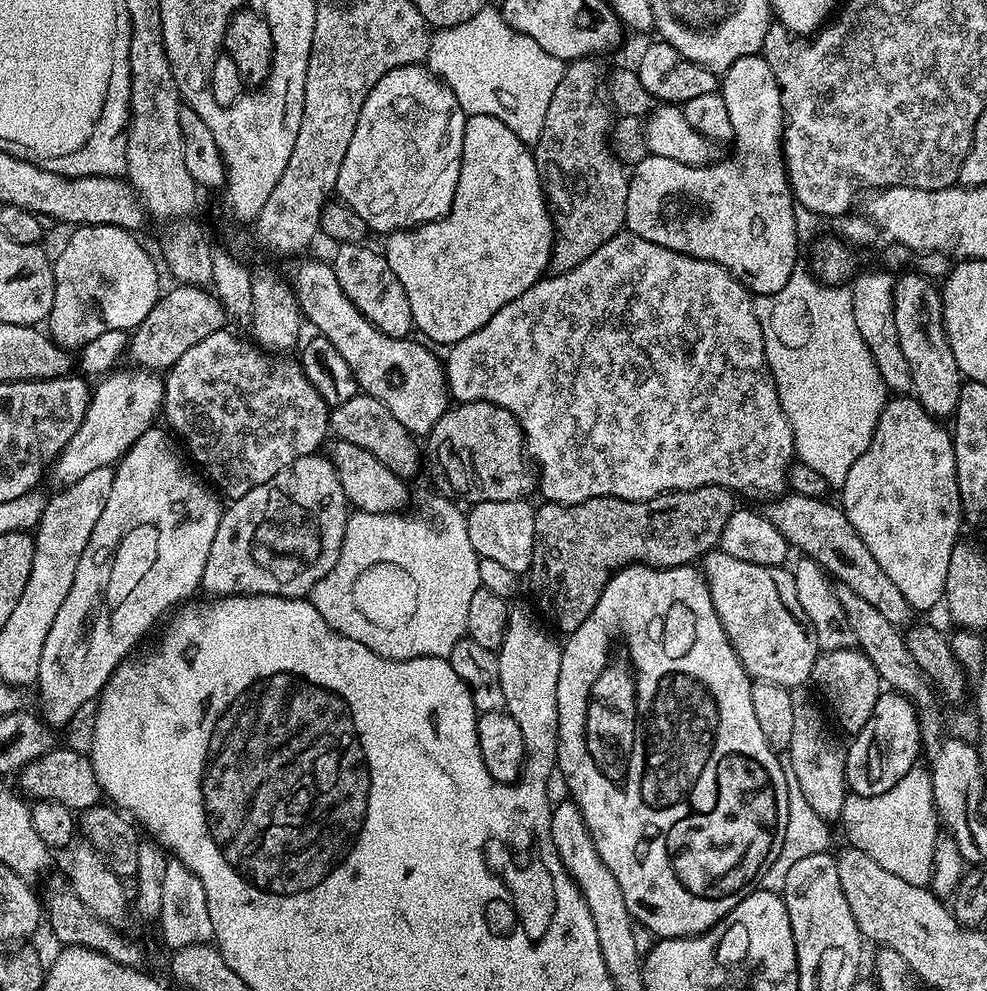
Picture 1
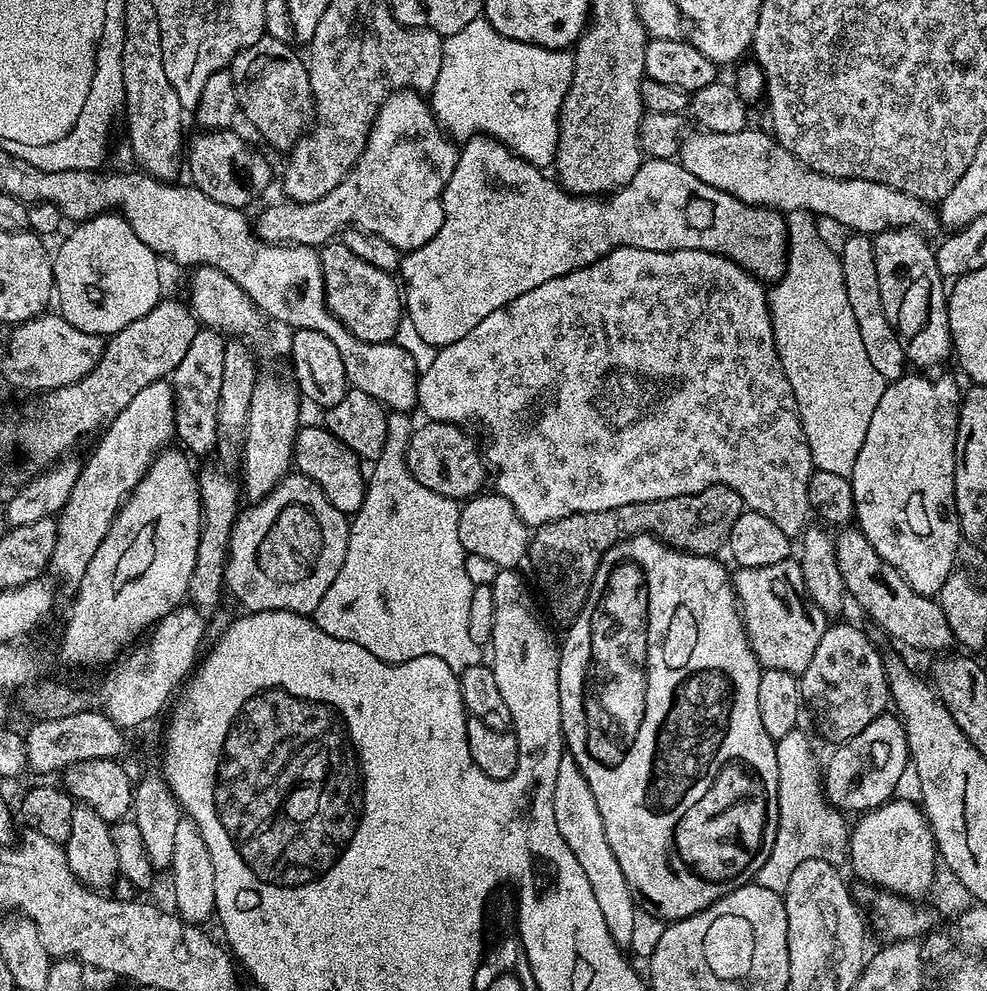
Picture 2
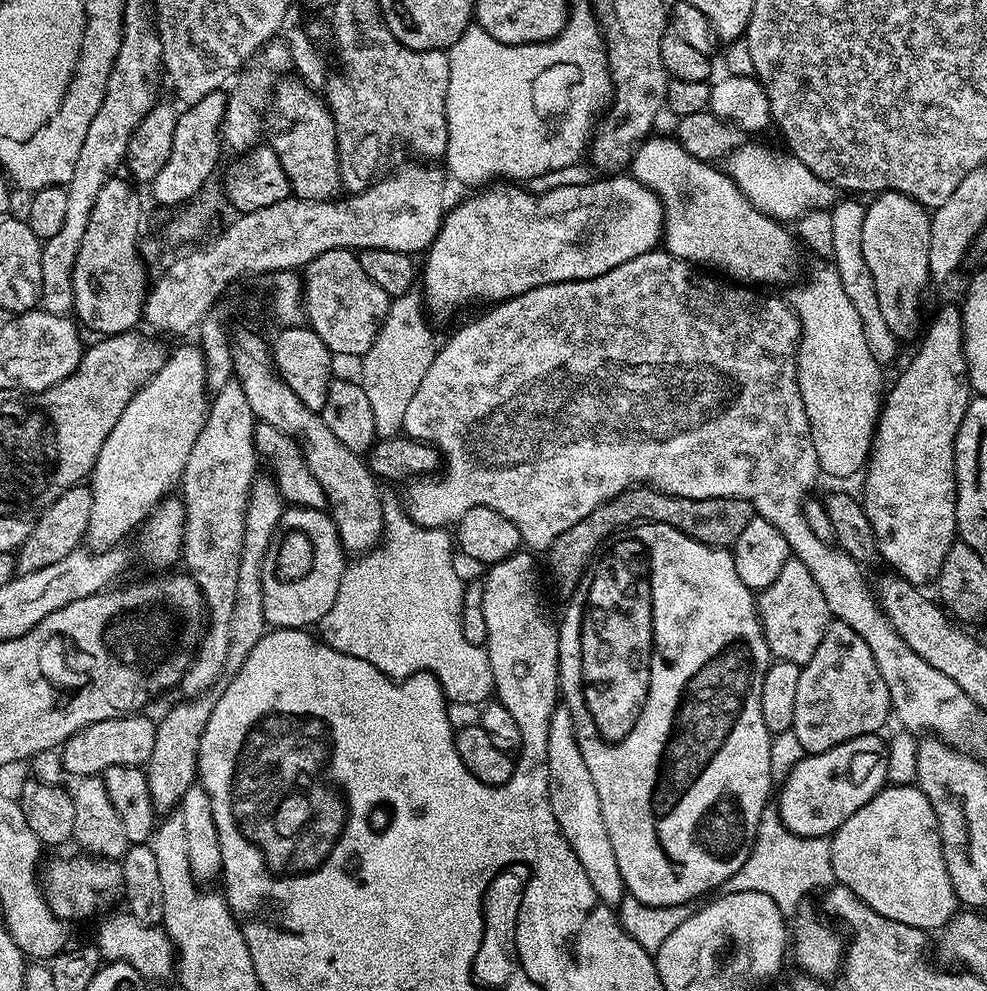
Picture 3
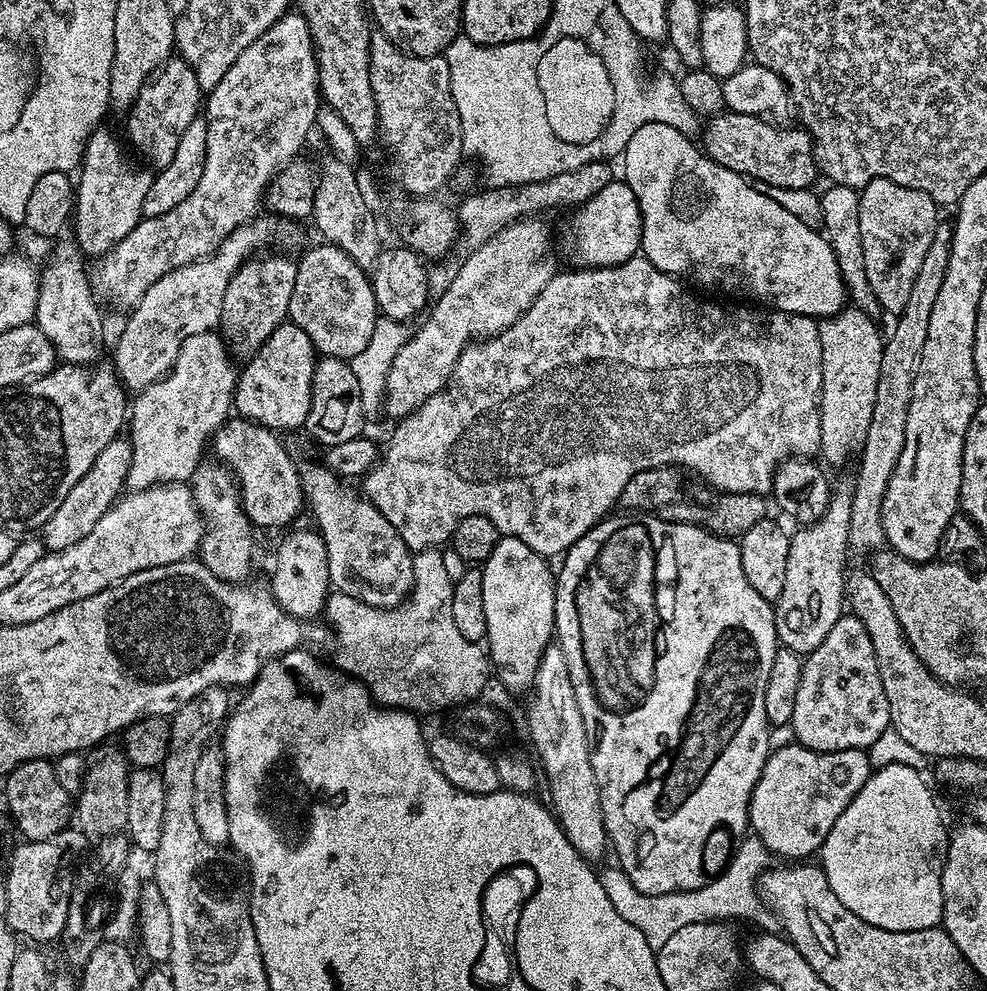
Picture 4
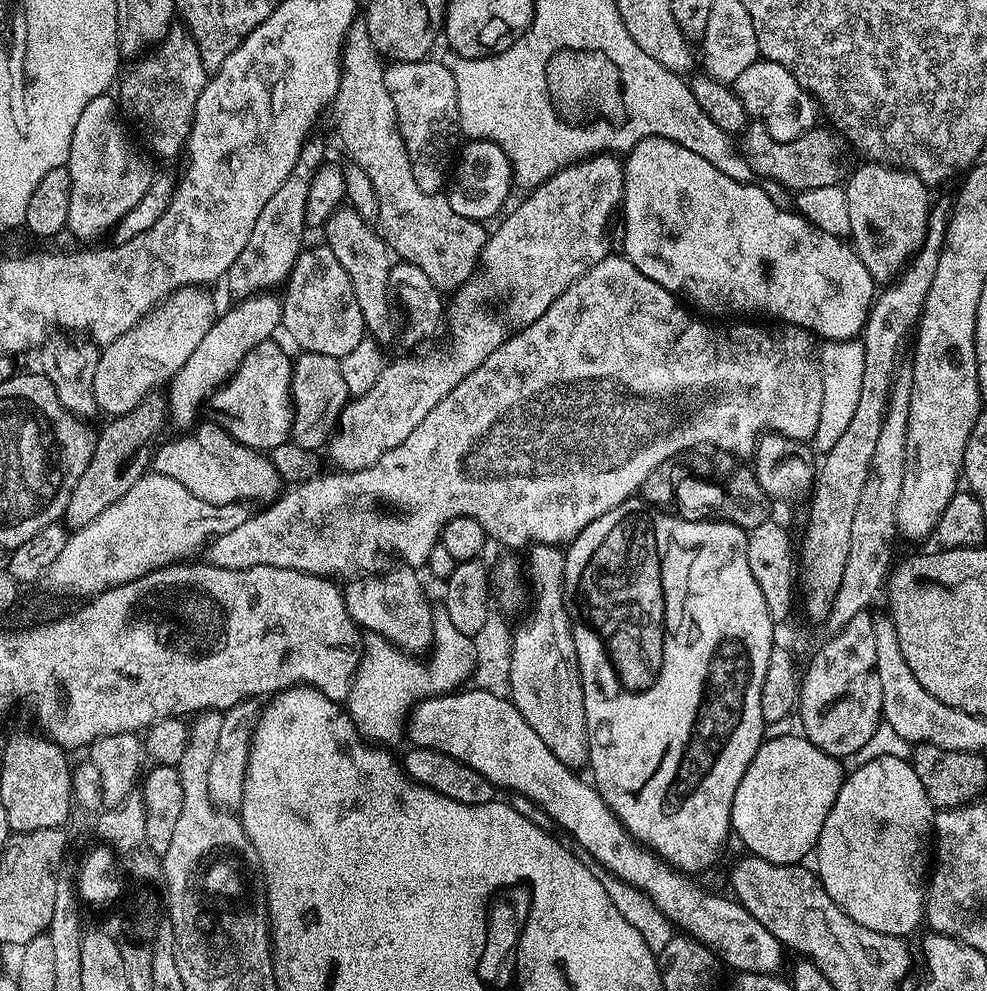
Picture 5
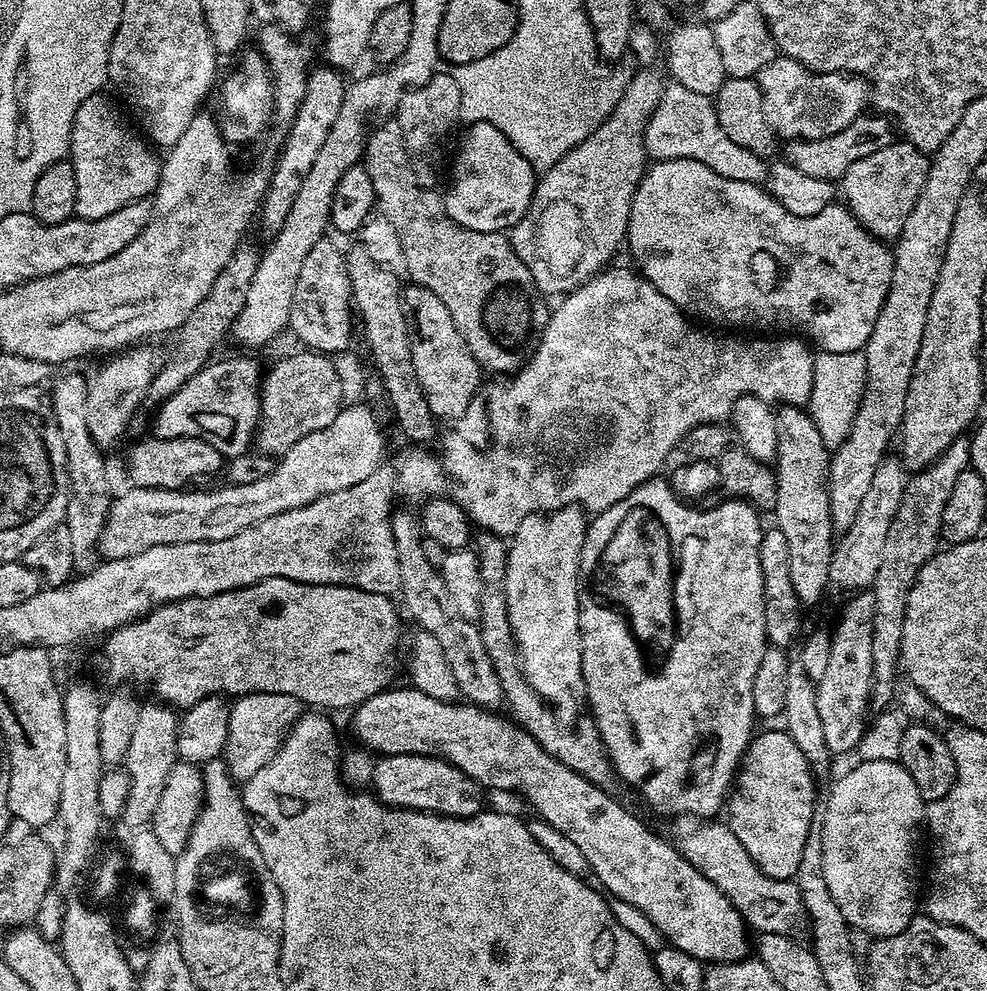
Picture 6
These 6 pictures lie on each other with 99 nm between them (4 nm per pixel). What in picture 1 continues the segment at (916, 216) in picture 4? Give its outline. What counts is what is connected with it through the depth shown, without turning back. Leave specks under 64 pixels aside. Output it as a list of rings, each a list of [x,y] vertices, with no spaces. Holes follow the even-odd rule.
[[[916,270],[905,271],[901,276],[904,277],[895,281],[892,290],[894,326],[898,326],[898,346],[902,346],[902,354],[910,365],[911,395],[931,416],[951,417],[958,406],[962,377],[944,329],[941,289],[929,277],[920,275]]]

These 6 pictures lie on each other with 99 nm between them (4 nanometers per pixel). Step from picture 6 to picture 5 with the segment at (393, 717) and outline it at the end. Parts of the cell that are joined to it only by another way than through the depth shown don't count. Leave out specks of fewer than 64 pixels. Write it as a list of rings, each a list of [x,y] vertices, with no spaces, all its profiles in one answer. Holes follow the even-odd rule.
[[[475,686],[443,696],[425,696],[412,705],[406,717],[406,728],[407,724],[408,736],[415,747],[446,754],[470,766],[470,770],[478,770],[478,774],[497,789],[508,788],[509,793],[517,792],[534,801],[537,809],[550,817],[557,829],[565,828],[577,840],[575,843],[592,855],[595,863],[645,892],[683,935],[705,944],[733,968],[733,973],[776,974],[781,971],[786,949],[780,940],[731,895],[707,892],[692,881],[695,879],[691,875],[677,871],[632,839],[624,823],[606,806],[595,787],[554,758],[550,746],[534,734],[530,722],[522,718],[511,699],[498,698]]]

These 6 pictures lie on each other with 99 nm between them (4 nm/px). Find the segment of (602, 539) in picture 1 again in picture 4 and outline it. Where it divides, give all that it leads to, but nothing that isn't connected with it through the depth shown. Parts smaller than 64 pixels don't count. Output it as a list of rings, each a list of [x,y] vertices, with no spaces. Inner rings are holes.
[[[675,466],[642,470],[638,474],[634,474],[634,478],[630,478],[630,482],[626,482],[618,501],[619,507],[624,510],[635,510],[640,514],[657,516],[675,524],[693,524],[706,529],[707,532],[714,533],[715,536],[729,538],[744,536],[746,530],[750,530],[750,526],[754,526],[769,515],[768,508],[764,505],[766,502],[764,496],[759,496],[753,492],[717,492],[715,488],[701,486],[699,483],[696,483],[697,485],[691,484],[690,481],[684,480],[684,476],[685,473]]]

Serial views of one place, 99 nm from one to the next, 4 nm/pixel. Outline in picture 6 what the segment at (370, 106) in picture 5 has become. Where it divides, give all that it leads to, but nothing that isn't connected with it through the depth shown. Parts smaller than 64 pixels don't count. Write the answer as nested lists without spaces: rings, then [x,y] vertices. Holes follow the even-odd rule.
[[[395,118],[385,119],[369,131],[362,163],[374,182],[379,211],[398,232],[402,252],[405,254],[407,275],[412,276],[415,283],[442,298],[446,310],[450,310],[450,318],[454,318],[454,326],[458,326],[458,334],[462,334],[470,354],[474,354],[481,369],[488,371],[489,368],[496,372],[492,374],[519,372],[544,333],[550,315],[550,304],[544,293],[538,290],[534,274],[530,274],[526,262],[522,262],[522,258],[518,258],[513,250],[511,239],[502,232],[470,230],[450,218],[443,195],[431,188],[423,188],[418,182],[412,160],[408,157],[406,142],[402,138],[400,124]]]

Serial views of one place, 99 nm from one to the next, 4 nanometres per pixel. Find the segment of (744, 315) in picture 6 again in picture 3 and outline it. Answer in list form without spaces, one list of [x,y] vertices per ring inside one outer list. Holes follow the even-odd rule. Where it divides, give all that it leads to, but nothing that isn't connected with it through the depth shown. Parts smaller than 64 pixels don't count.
[[[649,136],[633,154],[630,165],[631,175],[635,176],[638,182],[645,184],[664,207],[663,251],[669,252],[679,260],[687,260],[693,266],[715,270],[733,281],[747,282],[752,286],[784,284],[787,280],[794,279],[796,267],[800,264],[800,256],[796,253],[797,237],[791,231],[788,233],[784,229],[787,227],[781,221],[753,206],[746,194],[738,190],[738,186],[727,172],[715,163],[694,158],[682,147],[679,140],[668,136]]]

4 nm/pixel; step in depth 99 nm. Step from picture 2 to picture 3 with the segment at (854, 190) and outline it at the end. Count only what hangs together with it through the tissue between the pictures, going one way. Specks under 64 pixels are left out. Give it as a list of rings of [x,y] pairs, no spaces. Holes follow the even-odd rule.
[[[739,144],[722,168],[753,206],[781,222],[795,222],[810,211],[831,209],[838,199],[838,189],[813,174],[797,156],[764,144]]]

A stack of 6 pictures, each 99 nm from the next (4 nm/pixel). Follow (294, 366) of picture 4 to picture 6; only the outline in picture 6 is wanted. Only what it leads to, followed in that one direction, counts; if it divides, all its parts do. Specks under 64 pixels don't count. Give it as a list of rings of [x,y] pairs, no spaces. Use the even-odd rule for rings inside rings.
[[[232,356],[229,360],[213,359],[190,382],[178,389],[156,411],[157,440],[173,440],[183,436],[207,438],[221,456],[231,458],[246,454],[252,447],[260,427],[262,368],[248,356]]]

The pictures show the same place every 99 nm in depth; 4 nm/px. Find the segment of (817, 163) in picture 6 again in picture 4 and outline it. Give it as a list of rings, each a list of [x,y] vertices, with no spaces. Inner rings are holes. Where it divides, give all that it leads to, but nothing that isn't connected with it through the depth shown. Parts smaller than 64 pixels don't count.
[[[725,110],[707,117],[702,128],[702,151],[718,162],[718,166],[726,166],[726,170],[734,170],[740,176],[751,178],[768,188],[812,188],[818,180],[812,135],[802,126],[788,127],[771,124],[750,114]]]

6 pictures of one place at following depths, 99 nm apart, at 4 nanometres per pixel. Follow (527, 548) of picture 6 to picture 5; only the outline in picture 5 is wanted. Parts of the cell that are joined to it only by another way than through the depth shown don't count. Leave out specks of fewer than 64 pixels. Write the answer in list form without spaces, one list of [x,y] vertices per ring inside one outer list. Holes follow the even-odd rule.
[[[532,544],[527,549],[526,578],[532,583],[532,609],[528,617],[515,625],[512,632],[512,661],[510,662],[510,690],[512,705],[520,711],[522,718],[530,722],[534,734],[550,746],[554,758],[573,770],[583,769],[588,763],[588,727],[584,713],[584,695],[580,681],[578,654],[574,650],[572,623],[564,601],[565,549],[555,544]]]

